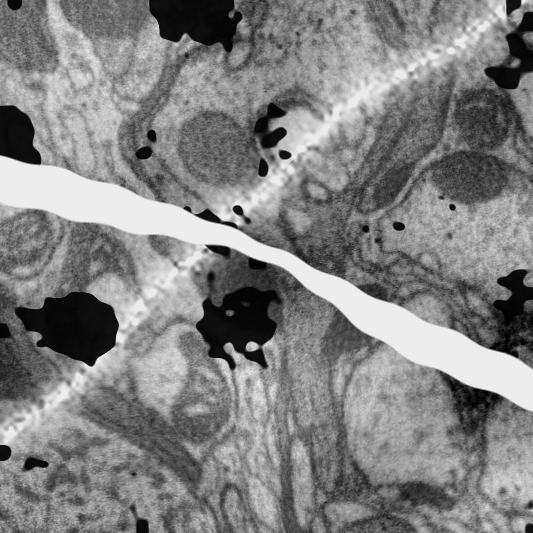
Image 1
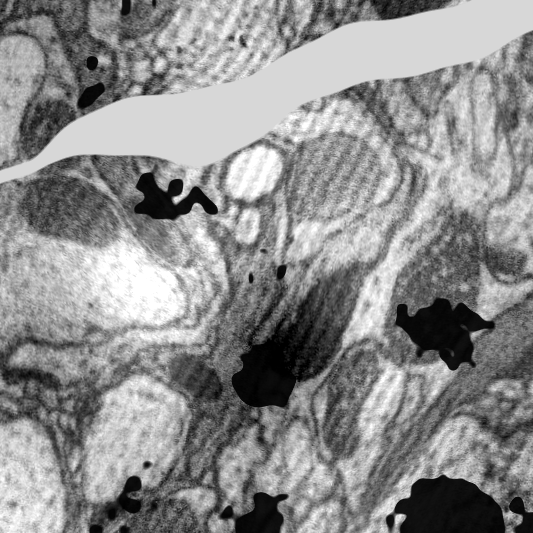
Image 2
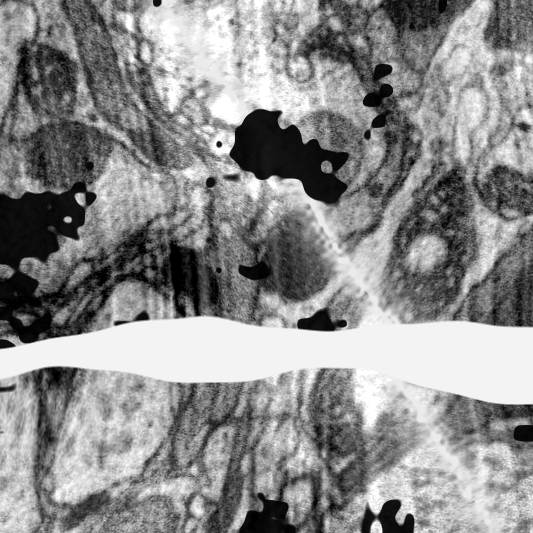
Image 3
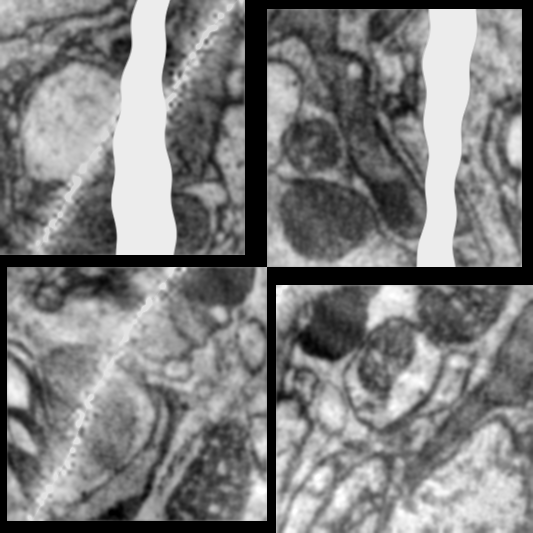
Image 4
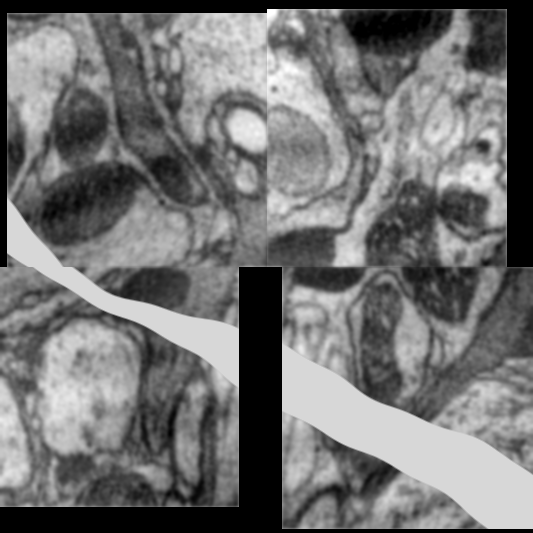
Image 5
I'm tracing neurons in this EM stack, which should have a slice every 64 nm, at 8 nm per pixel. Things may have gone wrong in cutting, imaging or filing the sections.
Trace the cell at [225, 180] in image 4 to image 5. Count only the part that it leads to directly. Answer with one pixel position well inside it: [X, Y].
[186, 432]

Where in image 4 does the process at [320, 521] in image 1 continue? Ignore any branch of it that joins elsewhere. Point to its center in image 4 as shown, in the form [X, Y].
[227, 217]

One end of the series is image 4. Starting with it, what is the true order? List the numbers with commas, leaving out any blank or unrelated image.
4, 2, 5, 3, 1

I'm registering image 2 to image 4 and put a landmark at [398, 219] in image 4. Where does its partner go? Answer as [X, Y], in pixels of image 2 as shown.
[149, 235]

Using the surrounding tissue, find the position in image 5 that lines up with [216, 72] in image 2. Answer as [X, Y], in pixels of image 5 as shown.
[225, 68]

